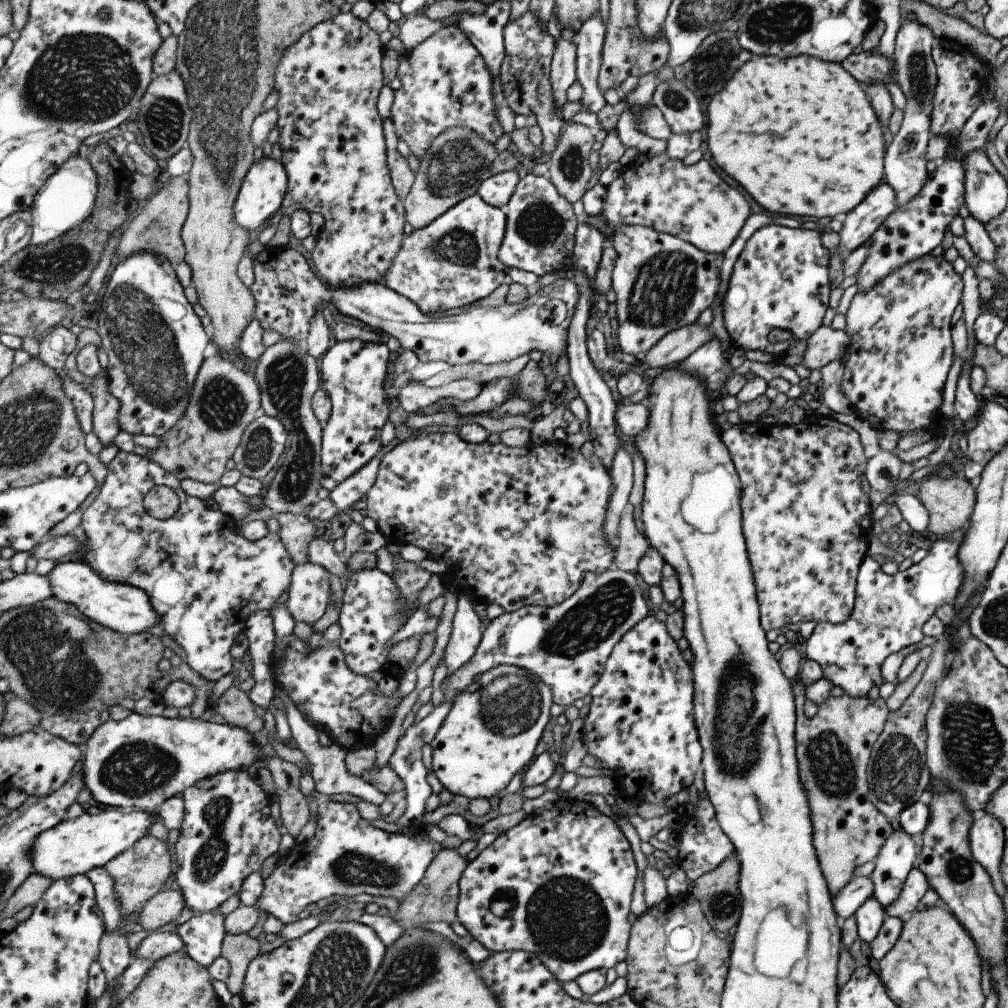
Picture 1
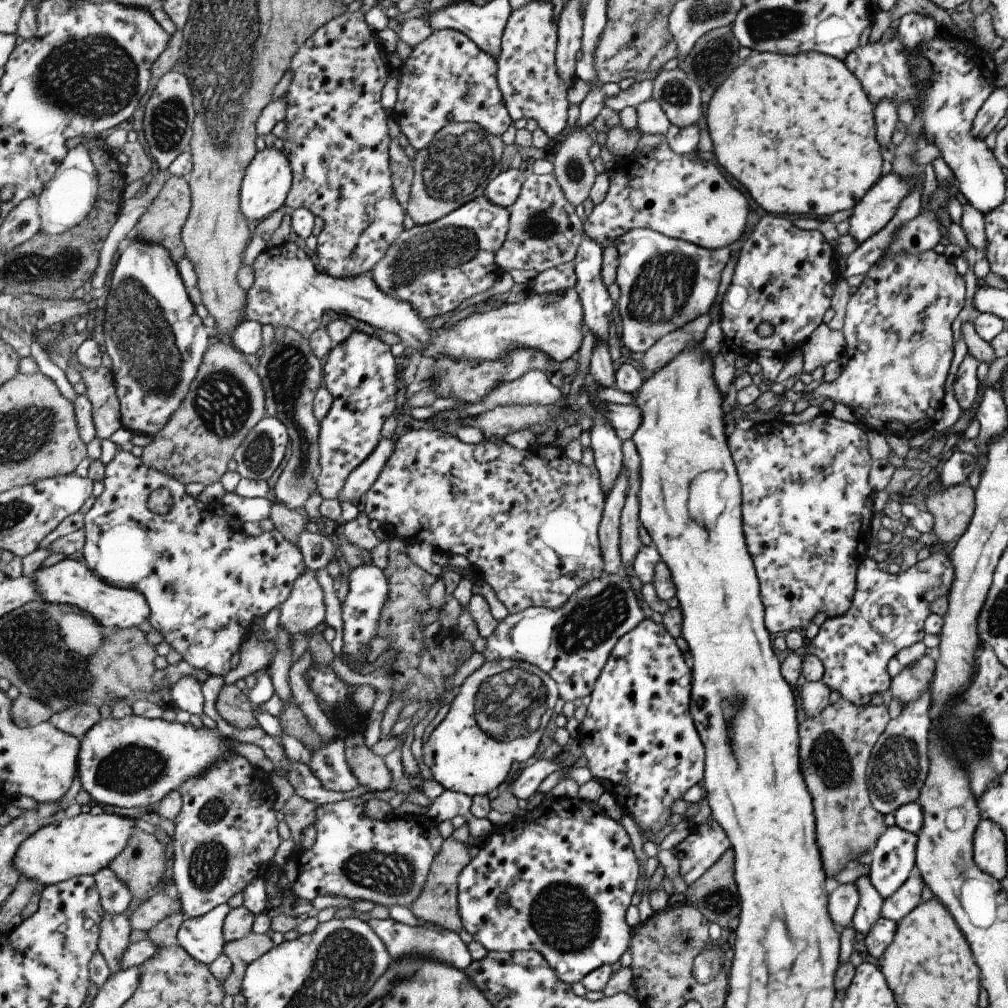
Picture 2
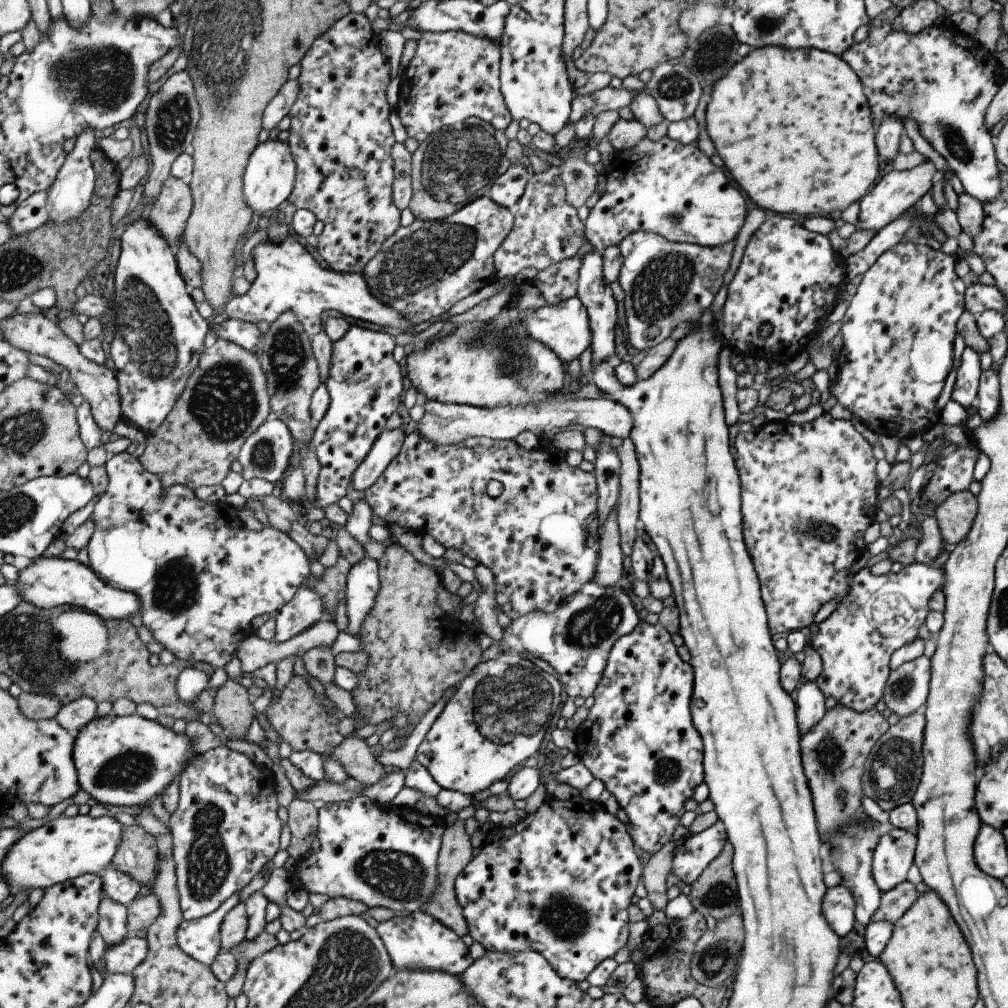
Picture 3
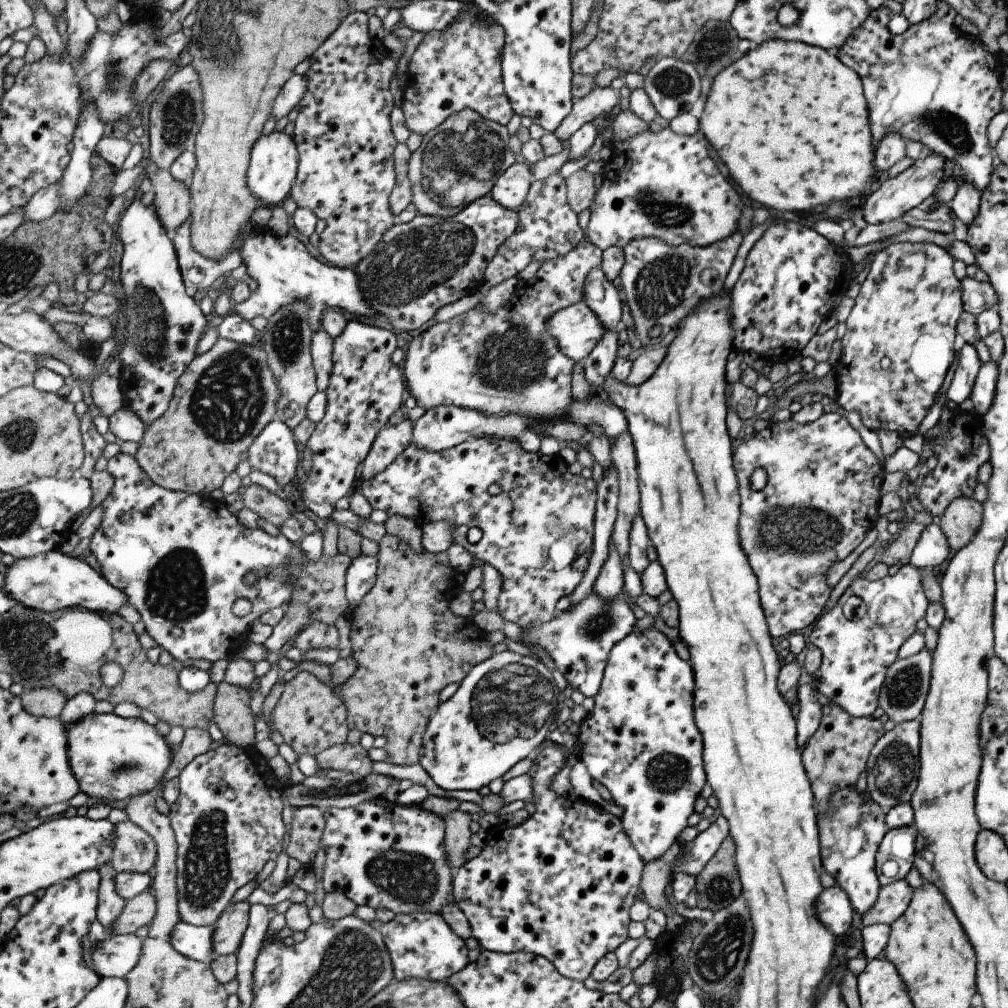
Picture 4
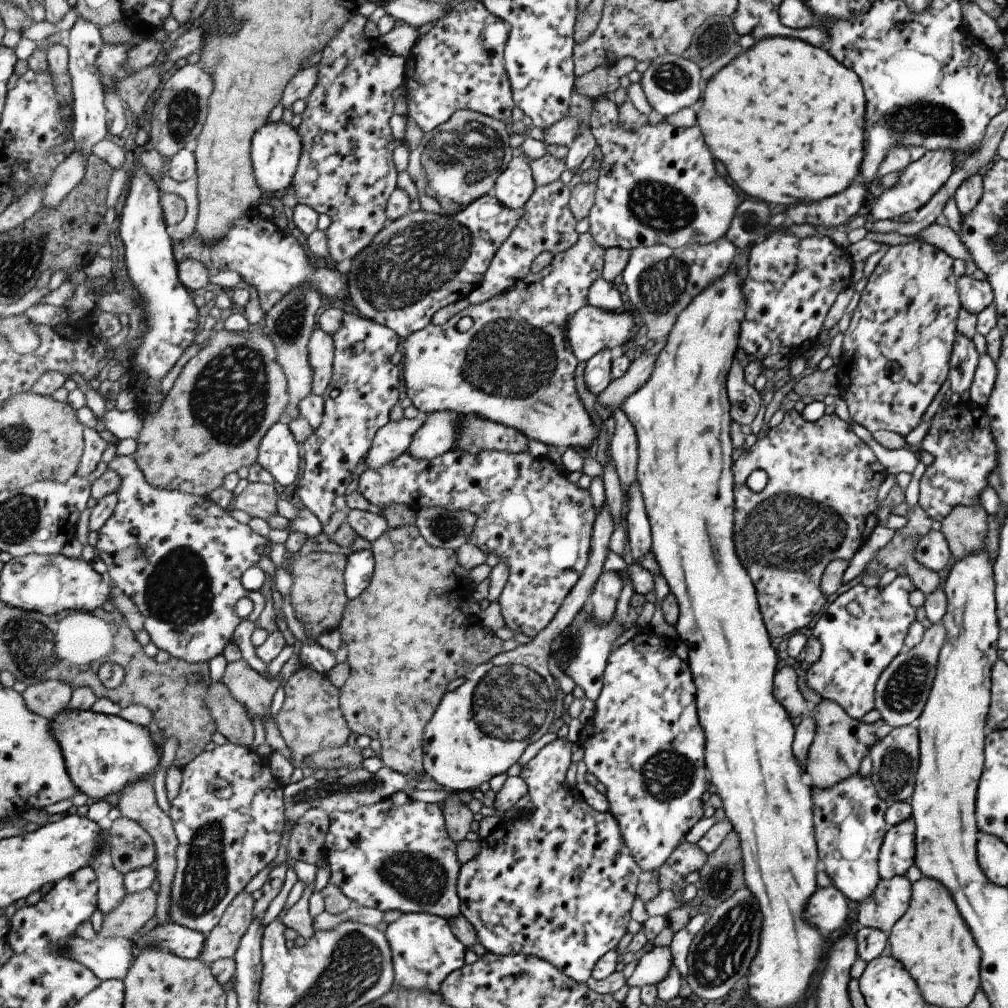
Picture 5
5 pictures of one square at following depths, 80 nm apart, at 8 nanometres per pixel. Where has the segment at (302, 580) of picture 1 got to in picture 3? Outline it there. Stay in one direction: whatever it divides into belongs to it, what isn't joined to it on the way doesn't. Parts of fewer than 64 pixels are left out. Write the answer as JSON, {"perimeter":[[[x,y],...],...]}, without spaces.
{"perimeter":[[[304,585],[295,598],[276,614],[275,619],[275,635],[271,641],[284,643],[325,620],[323,601],[314,590]]]}

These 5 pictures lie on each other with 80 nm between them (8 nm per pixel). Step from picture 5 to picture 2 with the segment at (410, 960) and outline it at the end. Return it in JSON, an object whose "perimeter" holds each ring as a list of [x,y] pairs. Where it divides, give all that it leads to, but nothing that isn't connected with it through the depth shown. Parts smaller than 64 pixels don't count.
{"perimeter":[[[369,918],[367,924],[370,924],[375,932],[383,939],[387,945],[390,955],[393,959],[406,957],[412,953],[418,953],[423,957],[429,957],[436,961],[442,961],[445,964],[453,965],[458,969],[466,971],[470,968],[470,964],[474,961],[469,954],[467,944],[459,938],[457,932],[445,928],[435,923],[427,923],[419,920],[418,925],[410,926],[393,919],[375,919]]]}

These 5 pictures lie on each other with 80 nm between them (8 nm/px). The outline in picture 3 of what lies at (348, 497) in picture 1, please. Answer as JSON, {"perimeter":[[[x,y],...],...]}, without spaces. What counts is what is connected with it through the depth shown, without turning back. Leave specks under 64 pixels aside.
{"perimeter":[[[386,429],[375,441],[372,451],[355,471],[353,488],[365,492],[402,451],[406,434],[398,429]]]}

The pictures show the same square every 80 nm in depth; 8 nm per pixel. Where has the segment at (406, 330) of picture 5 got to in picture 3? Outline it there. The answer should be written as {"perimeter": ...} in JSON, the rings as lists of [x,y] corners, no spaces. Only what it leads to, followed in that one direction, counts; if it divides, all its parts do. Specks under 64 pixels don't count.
{"perimeter":[[[488,195],[475,199],[472,203],[467,204],[467,206],[464,206],[461,210],[458,210],[449,218],[443,220],[427,221],[425,219],[415,218],[410,225],[399,227],[399,230],[383,243],[382,250],[378,252],[378,255],[374,256],[374,258],[370,260],[370,263],[364,268],[363,275],[366,276],[367,282],[369,283],[370,292],[373,293],[375,298],[378,298],[383,304],[393,307],[396,311],[405,315],[416,329],[424,328],[427,324],[443,319],[443,316],[460,300],[467,298],[474,292],[481,291],[482,288],[487,285],[497,282],[494,256],[499,248],[502,247],[507,236],[509,236],[511,231],[514,230],[515,219],[515,210],[497,204],[497,202]]]}

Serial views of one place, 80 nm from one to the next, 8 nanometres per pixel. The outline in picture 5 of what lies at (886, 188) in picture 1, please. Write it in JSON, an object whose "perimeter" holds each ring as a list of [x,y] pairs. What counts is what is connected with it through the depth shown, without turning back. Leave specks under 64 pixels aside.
{"perimeter":[[[949,149],[926,151],[921,158],[909,163],[905,170],[898,174],[896,185],[883,190],[875,199],[869,198],[865,204],[865,211],[871,220],[890,220],[895,216],[901,216],[905,212],[912,215],[930,200],[946,181],[946,178],[955,170],[953,161],[955,152]]]}

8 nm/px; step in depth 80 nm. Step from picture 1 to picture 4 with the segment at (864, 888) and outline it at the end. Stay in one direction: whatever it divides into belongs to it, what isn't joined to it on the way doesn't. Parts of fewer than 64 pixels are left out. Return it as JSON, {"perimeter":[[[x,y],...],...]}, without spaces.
{"perimeter":[[[836,884],[819,894],[819,906],[815,900],[815,914],[819,912],[819,922],[836,938],[849,928],[853,916],[852,909],[845,891]]]}

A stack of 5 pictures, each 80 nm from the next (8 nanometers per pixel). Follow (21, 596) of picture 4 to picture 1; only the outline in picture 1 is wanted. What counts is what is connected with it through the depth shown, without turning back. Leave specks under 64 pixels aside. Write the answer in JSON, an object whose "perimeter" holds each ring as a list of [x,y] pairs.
{"perimeter":[[[85,559],[57,563],[49,575],[55,598],[75,605],[85,616],[107,628],[120,633],[144,633],[160,621],[150,593],[134,585],[108,581]]]}

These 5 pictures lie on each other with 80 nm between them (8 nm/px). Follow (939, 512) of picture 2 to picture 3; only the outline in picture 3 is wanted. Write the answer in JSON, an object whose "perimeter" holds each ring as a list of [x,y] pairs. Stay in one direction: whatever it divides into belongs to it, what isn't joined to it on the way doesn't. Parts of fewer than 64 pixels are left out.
{"perimeter":[[[968,490],[950,494],[934,511],[943,543],[949,545],[961,542],[973,524],[977,501]]]}

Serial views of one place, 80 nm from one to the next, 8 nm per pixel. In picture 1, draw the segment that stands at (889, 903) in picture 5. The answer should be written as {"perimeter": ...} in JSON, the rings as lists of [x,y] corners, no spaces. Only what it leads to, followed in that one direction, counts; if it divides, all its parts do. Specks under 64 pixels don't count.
{"perimeter":[[[914,866],[904,880],[896,899],[884,915],[901,918],[905,913],[915,911],[919,899],[929,888],[925,875]]]}

